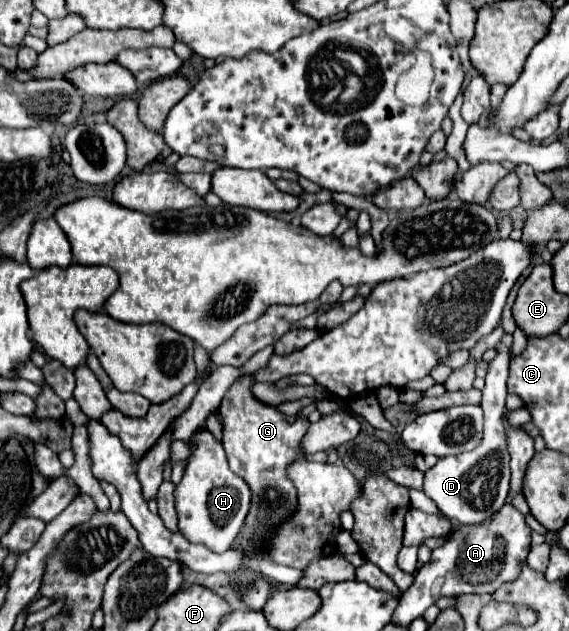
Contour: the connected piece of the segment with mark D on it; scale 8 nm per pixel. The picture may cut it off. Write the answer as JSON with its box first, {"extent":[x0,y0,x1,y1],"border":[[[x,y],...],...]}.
{"extent":[424,333,512,523],"border":[[[506,333],[502,337],[502,341],[494,347],[496,349],[496,357],[488,363],[488,373],[486,373],[486,387],[482,389],[482,403],[480,407],[484,409],[484,437],[478,443],[478,447],[474,447],[468,453],[460,453],[460,455],[450,455],[450,457],[442,457],[436,467],[432,467],[426,473],[424,479],[424,493],[436,503],[438,511],[442,515],[446,515],[452,523],[476,523],[482,521],[490,515],[494,515],[494,511],[498,511],[508,495],[510,489],[510,453],[508,453],[508,445],[506,445],[506,425],[502,421],[504,417],[504,401],[506,401],[506,379],[508,379],[508,363],[512,357],[512,335]]]}

